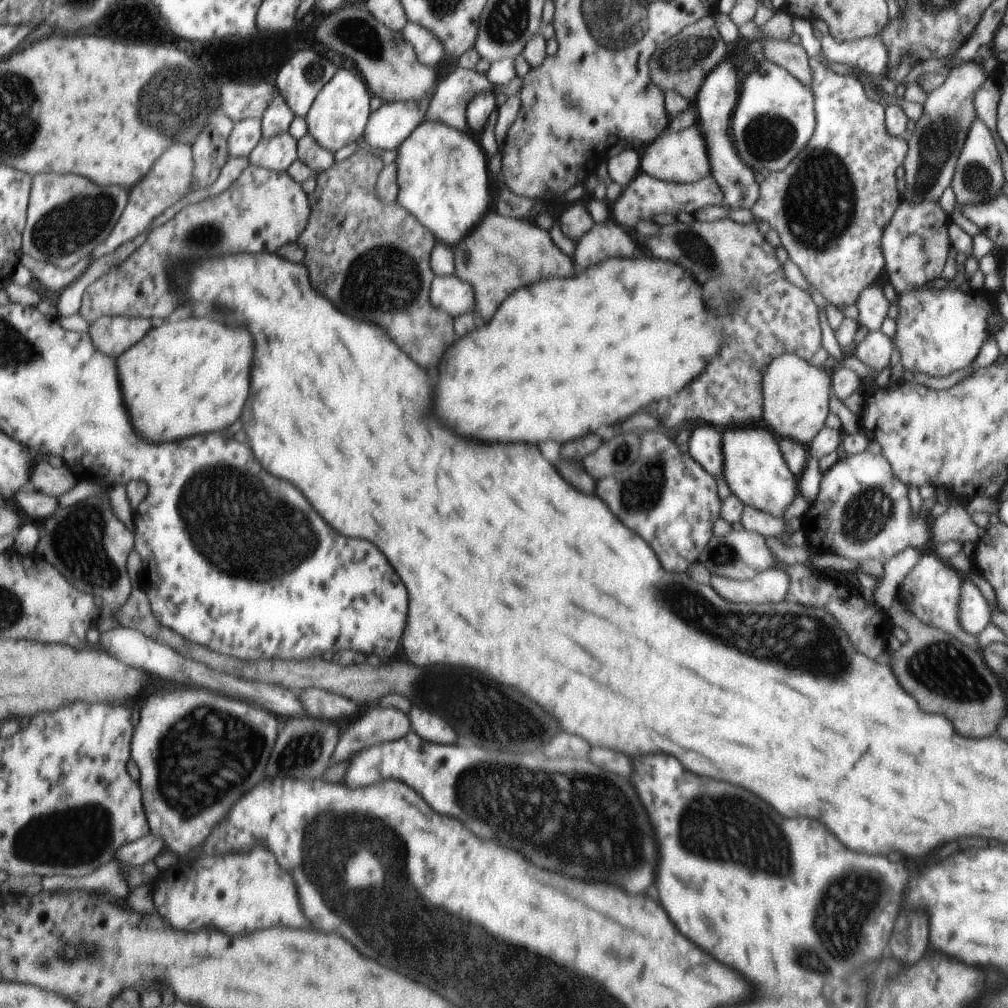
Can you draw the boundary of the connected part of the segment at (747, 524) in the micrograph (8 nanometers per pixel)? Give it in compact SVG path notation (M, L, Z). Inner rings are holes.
M745 505L740 521L744 528L758 532L764 537L772 536L782 540L782 536L788 532L788 519L785 516L772 516L753 506Z

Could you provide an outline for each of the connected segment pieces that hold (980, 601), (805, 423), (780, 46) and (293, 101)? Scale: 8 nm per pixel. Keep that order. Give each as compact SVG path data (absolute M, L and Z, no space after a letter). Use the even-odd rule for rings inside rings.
M974 582L962 583L961 596L960 624L968 634L977 636L992 620L992 608Z
M796 355L778 356L766 371L762 380L763 423L778 436L792 438L805 446L813 442L818 430L822 430L826 414L828 414L828 398L830 398L830 378L822 366L808 366L804 358Z
M760 40L760 42L762 42L762 53L767 61L781 65L795 77L800 78L804 84L810 85L812 67L801 44L792 44L790 41L778 42L778 40Z
M300 50L283 66L276 83L297 116L306 119L326 84L334 80L339 70L316 50Z

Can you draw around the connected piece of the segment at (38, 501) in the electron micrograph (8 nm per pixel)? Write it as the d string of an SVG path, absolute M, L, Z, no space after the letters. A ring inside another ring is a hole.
M32 485L22 488L14 499L15 504L18 504L35 520L52 518L61 508L58 497L48 496Z

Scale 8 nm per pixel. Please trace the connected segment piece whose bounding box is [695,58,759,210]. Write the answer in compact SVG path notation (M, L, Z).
M728 58L719 62L718 66L709 72L697 92L696 111L698 116L697 124L700 124L702 132L706 134L709 141L709 154L712 164L712 175L714 180L721 185L721 192L724 194L723 205L732 210L750 210L758 198L758 184L754 180L754 172L738 158L736 149L730 140L730 116L737 108L738 102L738 74L736 68L726 62Z

